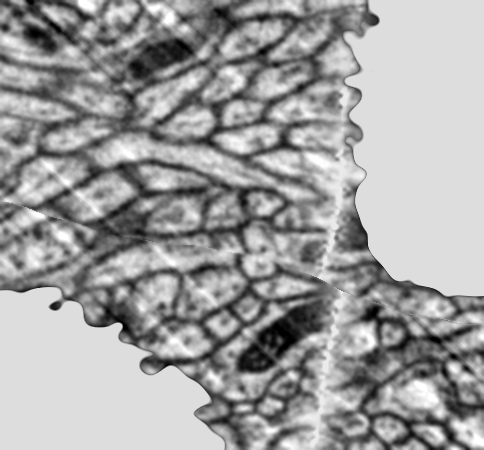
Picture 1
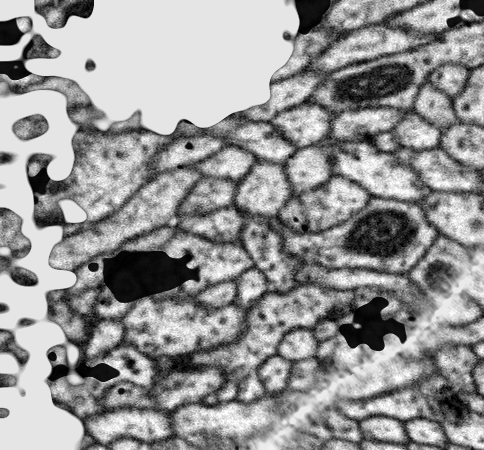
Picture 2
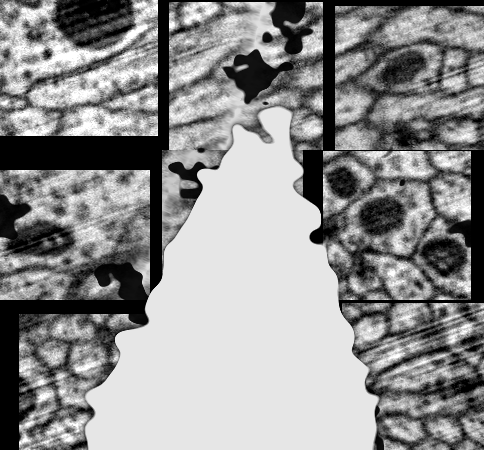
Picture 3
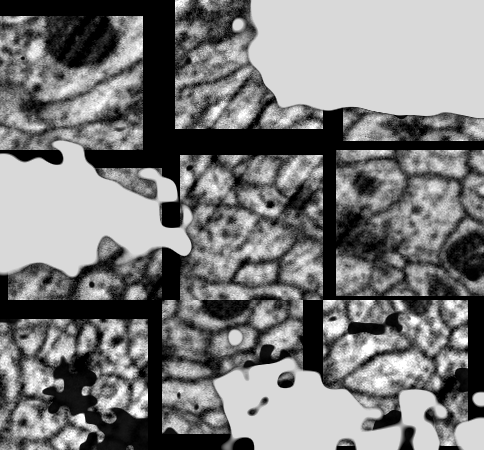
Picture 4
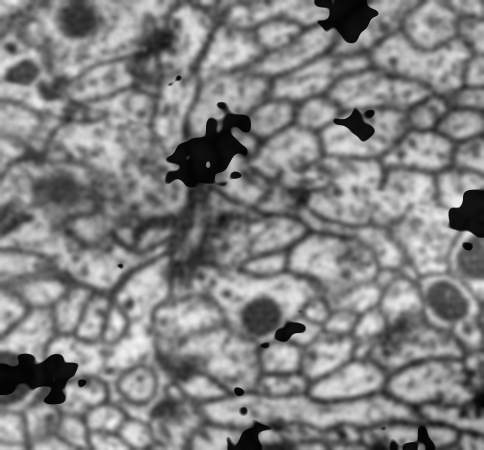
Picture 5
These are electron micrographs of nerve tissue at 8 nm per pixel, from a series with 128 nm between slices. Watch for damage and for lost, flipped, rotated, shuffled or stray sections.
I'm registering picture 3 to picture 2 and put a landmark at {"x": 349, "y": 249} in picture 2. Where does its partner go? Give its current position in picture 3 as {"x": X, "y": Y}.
{"x": 344, "y": 235}

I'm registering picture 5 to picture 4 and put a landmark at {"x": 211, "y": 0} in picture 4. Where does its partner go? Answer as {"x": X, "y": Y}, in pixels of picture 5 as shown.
{"x": 181, "y": 17}

